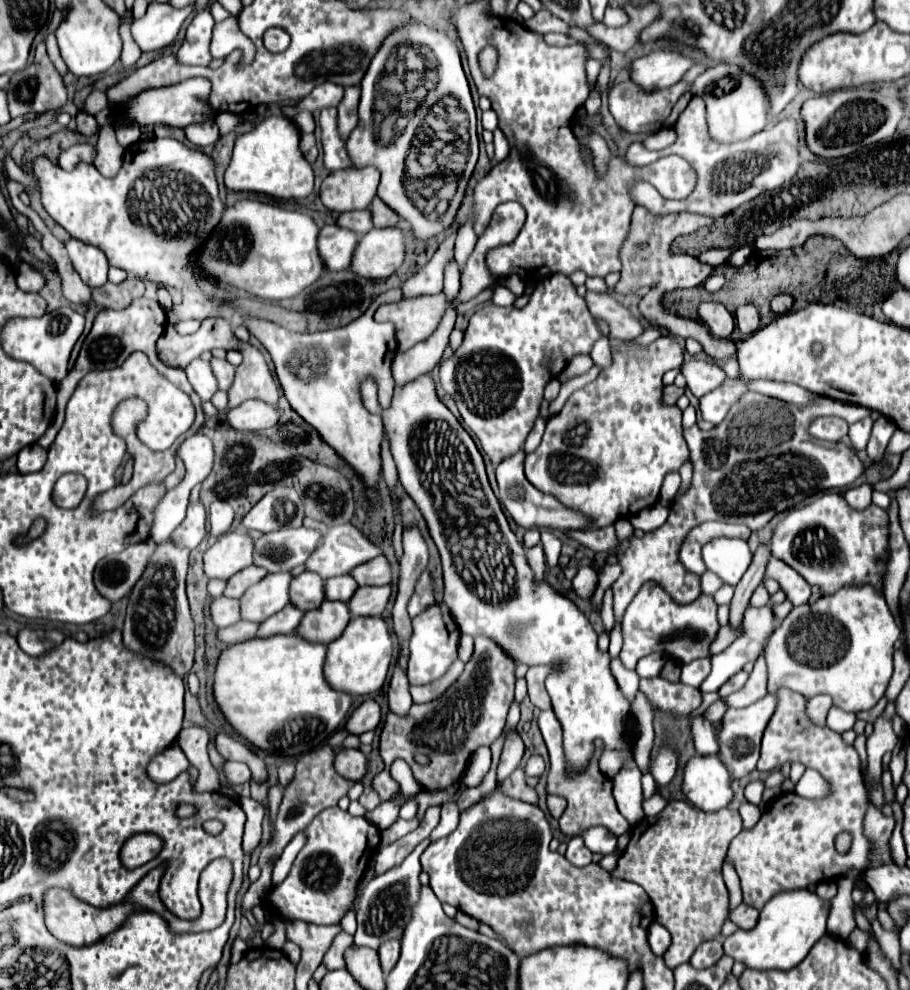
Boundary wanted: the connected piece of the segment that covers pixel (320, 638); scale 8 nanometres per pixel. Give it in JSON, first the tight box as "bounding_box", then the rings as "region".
{"bounding_box":[297,600,351,644],"region":[[[325,600],[319,608],[305,612],[297,628],[297,636],[315,644],[329,644],[341,636],[349,620],[351,614],[345,602]]]}

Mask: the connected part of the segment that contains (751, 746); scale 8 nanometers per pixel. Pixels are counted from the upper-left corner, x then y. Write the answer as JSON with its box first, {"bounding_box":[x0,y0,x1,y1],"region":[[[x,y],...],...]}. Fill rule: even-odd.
{"bounding_box":[717,694,775,780],"region":[[[767,694],[765,698],[761,698],[759,702],[747,706],[747,708],[729,708],[727,714],[721,720],[721,726],[717,730],[717,742],[719,742],[719,752],[717,756],[721,758],[721,762],[725,764],[725,768],[729,768],[729,774],[739,780],[743,776],[747,776],[751,770],[755,770],[755,764],[759,760],[759,746],[761,746],[761,736],[763,730],[769,722],[769,718],[775,712],[775,696]]]}

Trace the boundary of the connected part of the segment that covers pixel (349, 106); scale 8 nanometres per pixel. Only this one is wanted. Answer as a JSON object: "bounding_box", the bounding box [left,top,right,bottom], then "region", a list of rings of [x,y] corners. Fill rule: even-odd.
{"bounding_box":[337,86,359,140],"region":[[[347,86],[345,98],[337,106],[337,110],[339,110],[337,130],[341,130],[341,140],[347,140],[351,130],[357,126],[357,104],[359,104],[359,88]]]}

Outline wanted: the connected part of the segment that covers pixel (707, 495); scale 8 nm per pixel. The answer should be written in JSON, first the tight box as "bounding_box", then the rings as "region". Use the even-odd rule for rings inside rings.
{"bounding_box":[613,392,865,618],"region":[[[745,392],[741,402],[733,404],[727,418],[709,432],[697,426],[687,428],[685,440],[693,462],[691,486],[669,506],[669,518],[663,526],[647,532],[643,538],[632,535],[629,548],[617,554],[623,572],[613,582],[615,618],[623,618],[625,608],[645,580],[657,580],[679,604],[689,604],[701,594],[701,576],[685,572],[679,560],[681,540],[685,540],[689,530],[697,524],[717,520],[761,530],[775,514],[785,512],[819,490],[851,486],[865,470],[853,448],[847,444],[833,444],[827,448],[807,432],[815,418],[842,418],[844,411],[846,404],[829,397],[822,396],[807,406],[797,406]]]}

